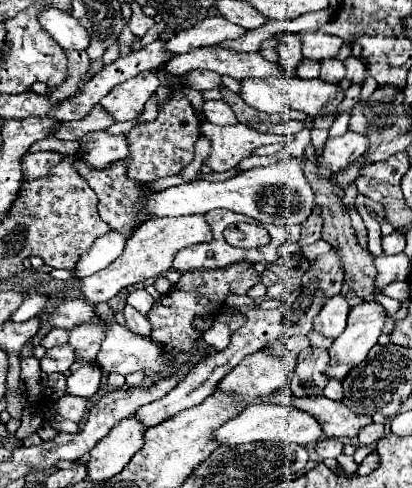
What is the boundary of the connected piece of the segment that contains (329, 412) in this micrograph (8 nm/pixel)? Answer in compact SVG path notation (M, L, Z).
M287 385L277 389L273 397L275 397L273 403L297 407L301 411L311 413L321 423L325 435L335 437L335 439L341 439L341 437L353 439L353 437L359 435L359 431L365 425L373 423L370 415L355 415L341 401L331 401L327 397L303 397L303 399L297 399L297 397L293 397L293 393L291 393L291 389Z

